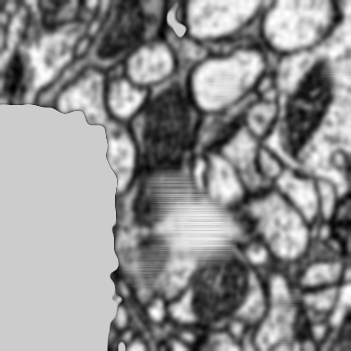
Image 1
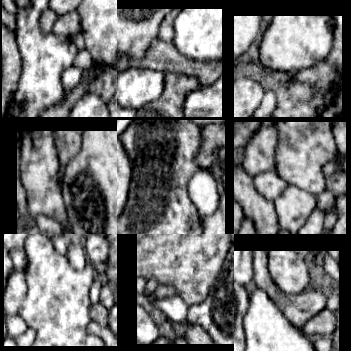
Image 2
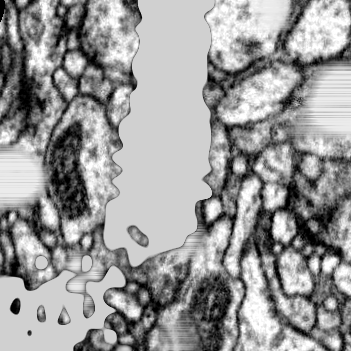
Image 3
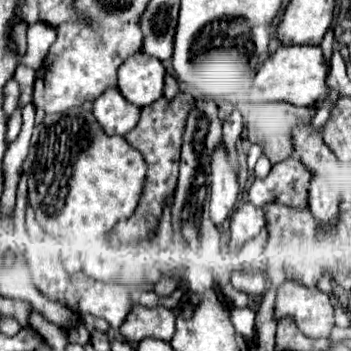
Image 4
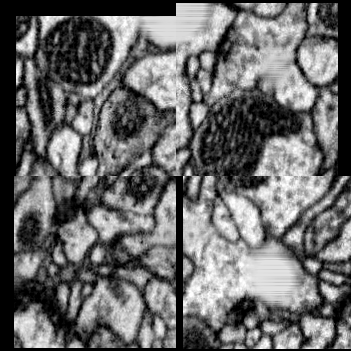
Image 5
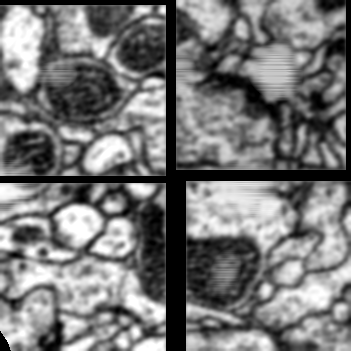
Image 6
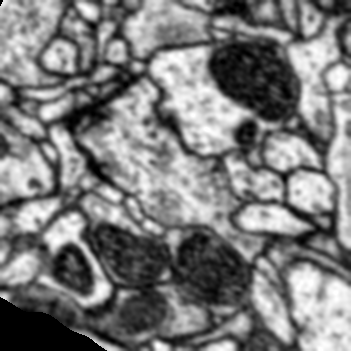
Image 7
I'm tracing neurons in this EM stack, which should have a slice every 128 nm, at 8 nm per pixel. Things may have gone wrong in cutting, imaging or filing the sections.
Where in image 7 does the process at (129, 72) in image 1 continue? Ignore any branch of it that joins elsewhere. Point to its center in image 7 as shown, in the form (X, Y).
(309, 192)

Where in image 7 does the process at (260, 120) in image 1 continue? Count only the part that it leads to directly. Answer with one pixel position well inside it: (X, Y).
(132, 257)

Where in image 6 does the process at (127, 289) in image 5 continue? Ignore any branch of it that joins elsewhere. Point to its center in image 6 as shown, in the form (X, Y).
(299, 16)

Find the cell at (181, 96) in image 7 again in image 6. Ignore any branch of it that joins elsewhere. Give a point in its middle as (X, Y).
(215, 236)

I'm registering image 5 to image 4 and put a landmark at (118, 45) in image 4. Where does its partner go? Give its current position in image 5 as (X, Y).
(293, 27)

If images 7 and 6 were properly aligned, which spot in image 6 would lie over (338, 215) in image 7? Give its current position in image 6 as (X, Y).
(36, 226)

